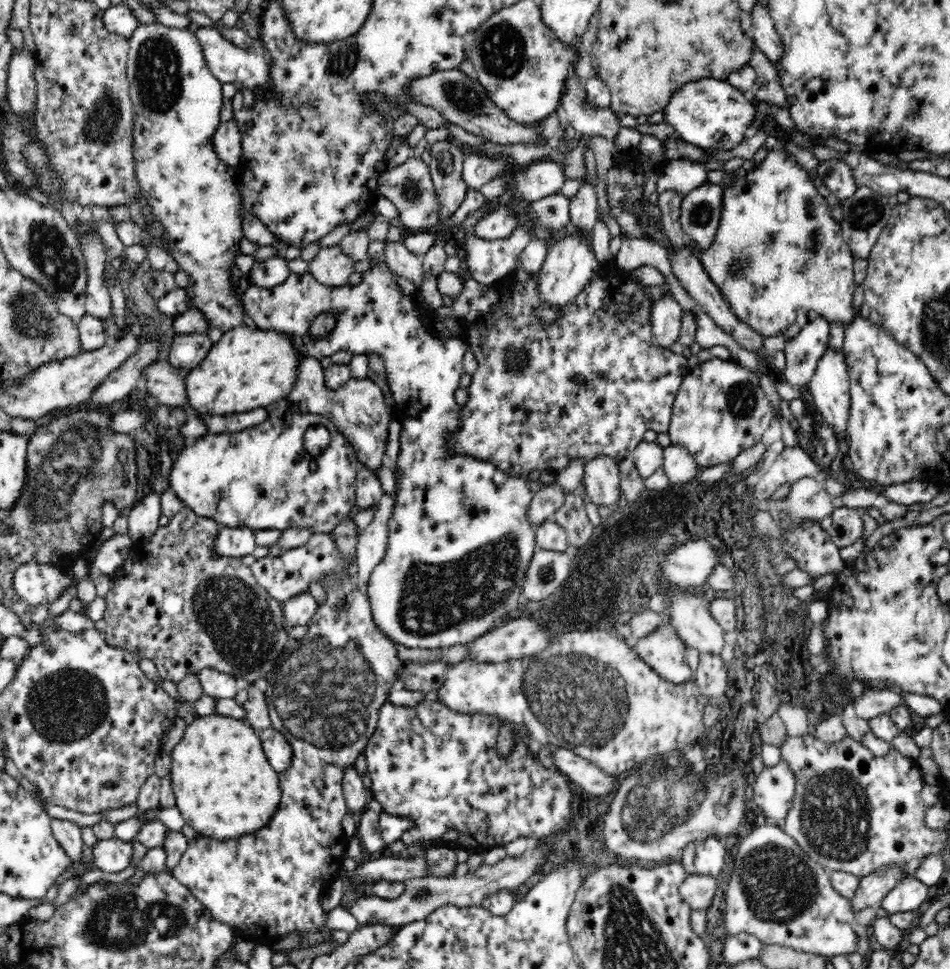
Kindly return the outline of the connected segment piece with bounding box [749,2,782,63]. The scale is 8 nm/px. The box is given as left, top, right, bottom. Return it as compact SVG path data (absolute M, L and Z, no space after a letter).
M756 2L750 11L751 26L749 30L756 41L757 48L764 52L770 62L781 55L780 35L775 29L772 17L764 4Z

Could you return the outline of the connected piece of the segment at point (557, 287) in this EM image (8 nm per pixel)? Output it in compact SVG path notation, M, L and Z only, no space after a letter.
M576 236L565 237L558 241L552 250L548 251L542 268L537 272L537 295L539 300L553 309L562 310L574 304L578 294L589 284L591 278L598 271L598 262L594 250L590 250L590 243Z

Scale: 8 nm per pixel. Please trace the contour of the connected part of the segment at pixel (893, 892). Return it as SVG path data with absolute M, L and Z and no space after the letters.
M906 877L896 883L883 897L880 907L887 914L897 912L917 912L925 906L929 894L929 887L922 884L916 877Z

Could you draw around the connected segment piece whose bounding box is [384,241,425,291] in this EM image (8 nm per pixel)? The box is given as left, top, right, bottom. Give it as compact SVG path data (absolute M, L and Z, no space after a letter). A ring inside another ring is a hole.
M386 241L386 243L384 262L388 264L393 273L401 275L408 282L412 282L417 291L422 290L425 270L423 264L420 264L420 260L418 260L419 256L412 254L408 248L405 248L405 244L390 241Z

